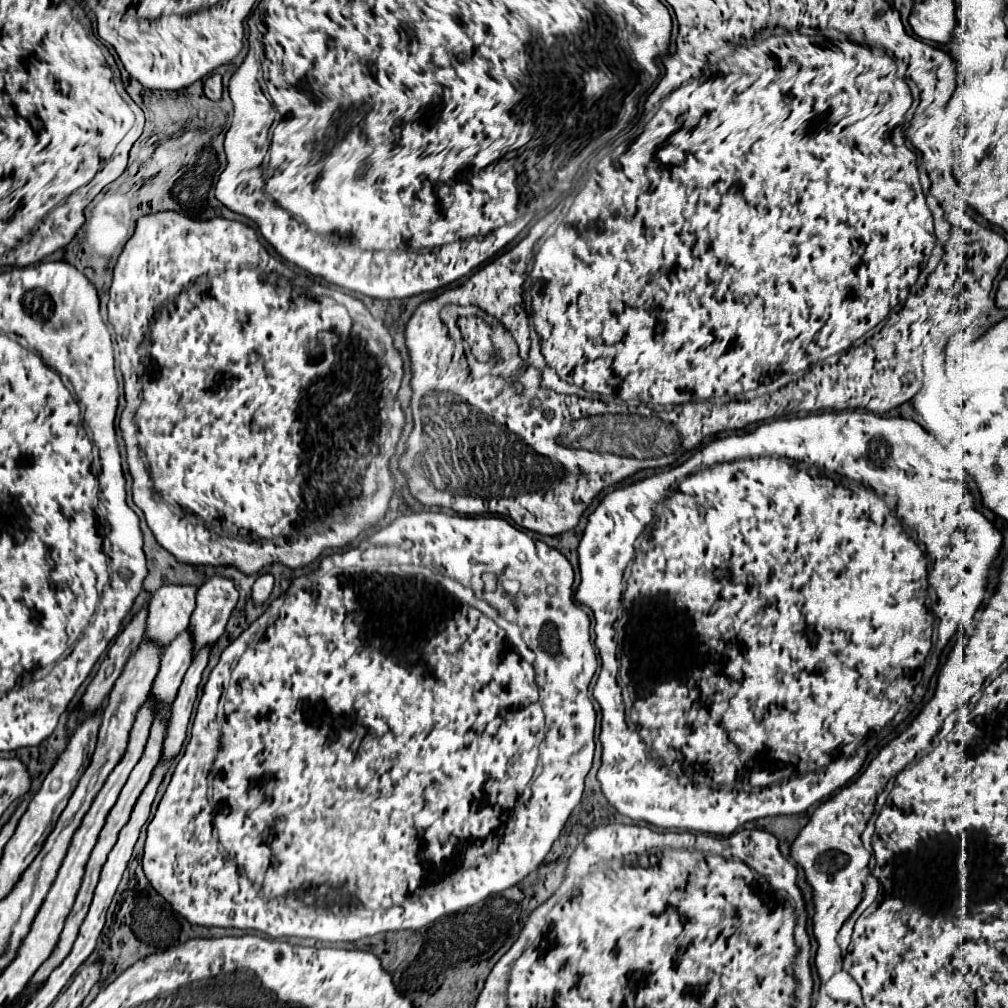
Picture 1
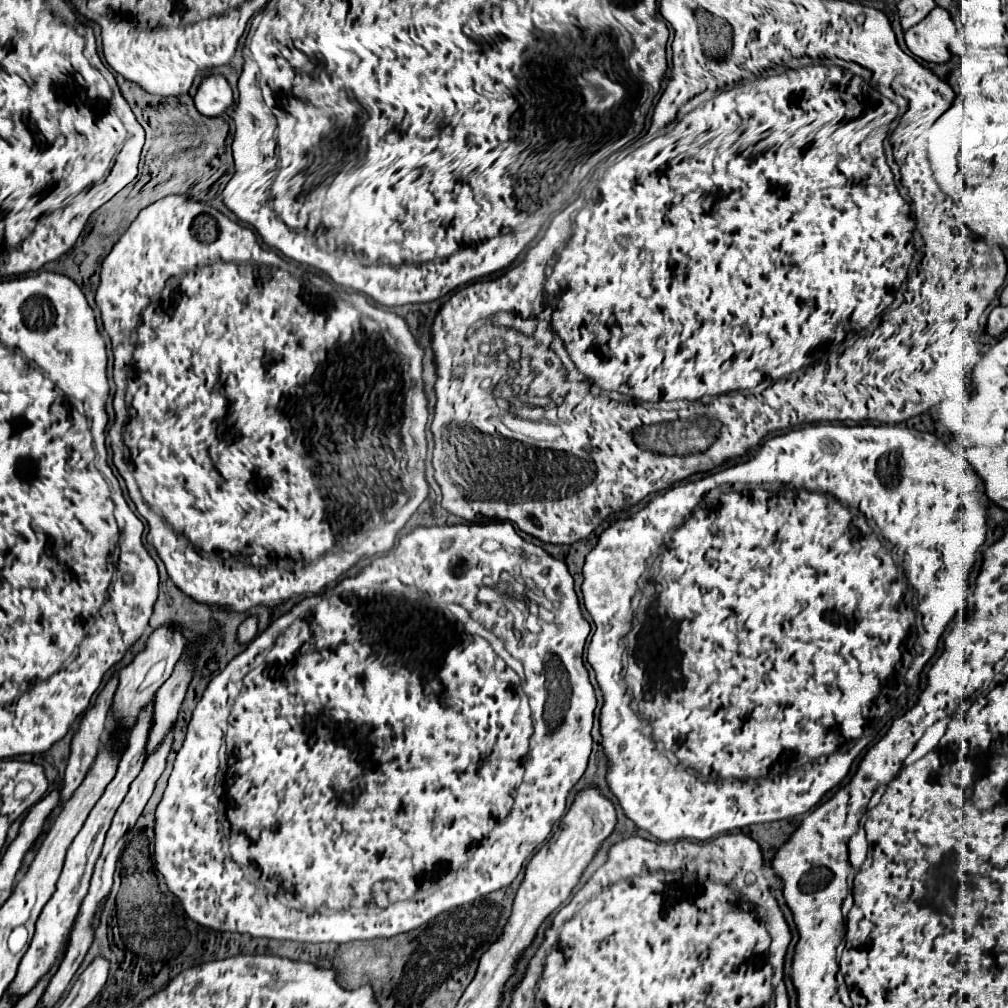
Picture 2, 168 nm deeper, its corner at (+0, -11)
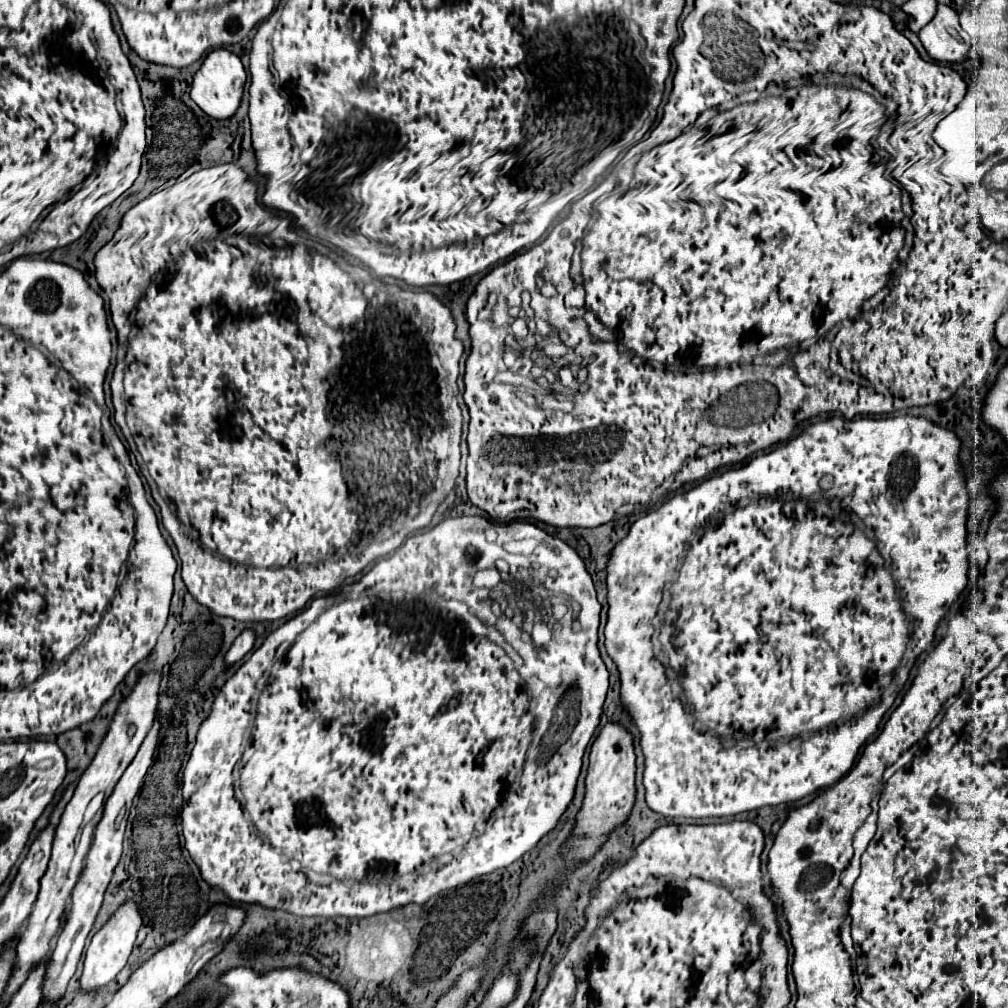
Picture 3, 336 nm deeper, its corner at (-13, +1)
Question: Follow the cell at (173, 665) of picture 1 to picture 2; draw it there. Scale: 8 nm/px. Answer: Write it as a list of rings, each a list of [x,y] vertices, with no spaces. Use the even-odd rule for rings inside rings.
[[[155,698],[139,712],[137,724],[131,730],[129,746],[127,746],[127,750],[125,750],[125,754],[121,758],[121,764],[119,764],[119,770],[117,770],[115,778],[111,780],[111,784],[107,786],[105,794],[101,796],[101,800],[91,810],[87,822],[81,828],[81,832],[71,842],[71,846],[67,850],[67,858],[65,858],[65,866],[63,866],[61,878],[57,882],[57,890],[51,896],[51,900],[45,904],[45,908],[43,908],[43,912],[41,912],[41,916],[37,920],[35,936],[33,936],[33,940],[29,944],[29,950],[25,952],[25,956],[23,956],[23,960],[19,964],[17,976],[15,976],[15,980],[13,980],[13,984],[9,986],[7,992],[17,992],[19,996],[25,996],[25,992],[29,992],[33,988],[33,984],[37,984],[37,980],[53,966],[53,960],[57,960],[57,952],[61,950],[61,944],[63,944],[65,936],[71,930],[71,924],[73,924],[73,920],[75,920],[75,916],[79,912],[81,900],[87,896],[91,874],[93,874],[95,862],[97,862],[97,858],[101,854],[101,848],[103,848],[103,842],[105,842],[105,834],[111,828],[111,820],[113,820],[117,808],[121,806],[125,794],[129,792],[131,782],[139,776],[139,772],[141,772],[141,768],[143,768],[143,764],[147,760],[147,740],[149,740],[149,732],[153,728],[153,710],[155,710]]]

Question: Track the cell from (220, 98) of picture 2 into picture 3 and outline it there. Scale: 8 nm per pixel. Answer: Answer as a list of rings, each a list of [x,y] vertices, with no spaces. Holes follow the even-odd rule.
[[[216,48],[204,58],[202,66],[196,70],[194,80],[192,80],[190,98],[198,104],[198,108],[206,116],[210,116],[214,120],[226,120],[226,118],[232,118],[240,106],[244,82],[246,82],[246,72],[244,72],[240,58],[226,48]]]

